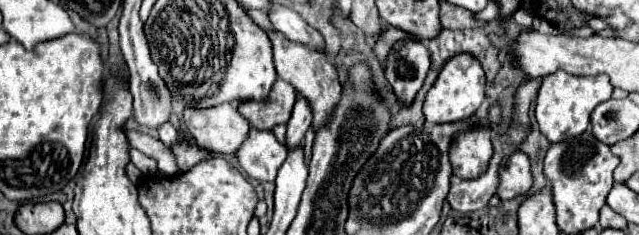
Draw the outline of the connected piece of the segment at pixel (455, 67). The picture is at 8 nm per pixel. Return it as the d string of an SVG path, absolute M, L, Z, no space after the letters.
M455 55L447 61L447 65L439 71L437 81L427 91L425 103L423 103L423 115L429 123L455 123L469 119L485 101L485 73L481 69L481 63L473 55Z

